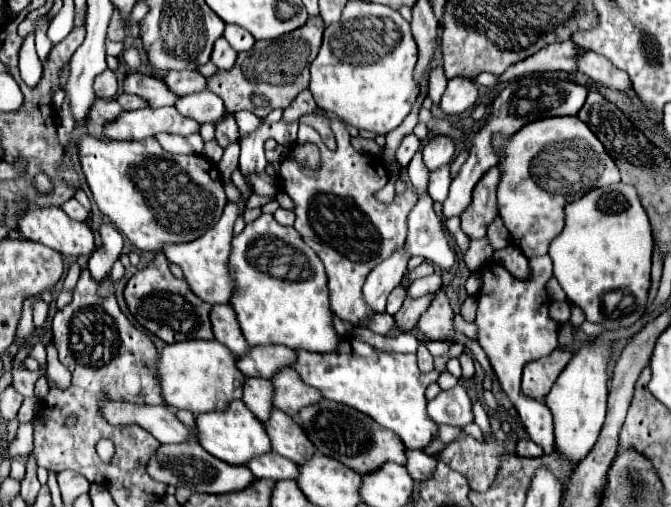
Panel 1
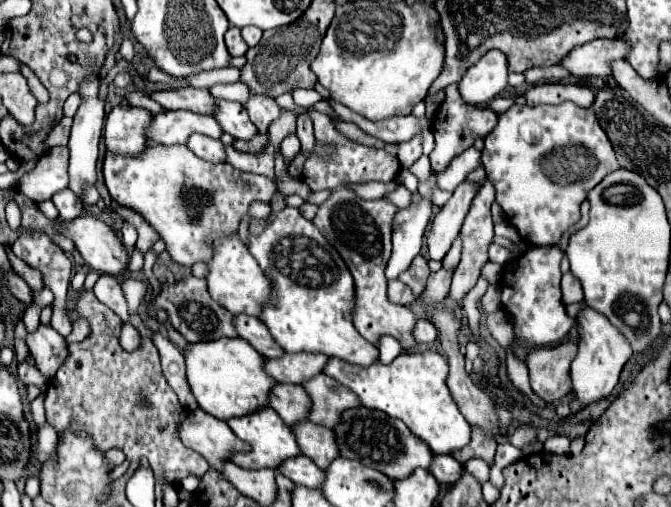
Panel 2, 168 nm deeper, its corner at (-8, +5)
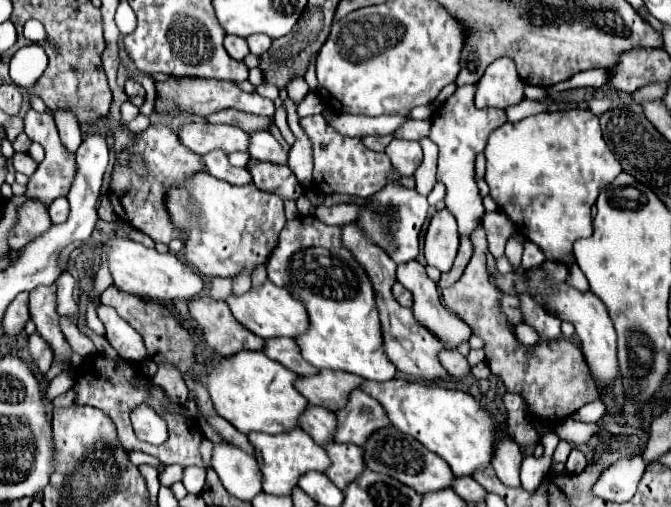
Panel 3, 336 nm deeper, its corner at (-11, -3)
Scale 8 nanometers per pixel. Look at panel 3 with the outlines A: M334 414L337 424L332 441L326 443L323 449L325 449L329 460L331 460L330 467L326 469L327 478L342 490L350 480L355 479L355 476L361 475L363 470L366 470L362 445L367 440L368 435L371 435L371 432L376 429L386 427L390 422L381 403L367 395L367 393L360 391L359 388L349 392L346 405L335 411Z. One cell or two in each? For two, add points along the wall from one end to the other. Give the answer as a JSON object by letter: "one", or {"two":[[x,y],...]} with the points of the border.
{"A":{"two":[[332,440],[350,442],[361,446]]}}

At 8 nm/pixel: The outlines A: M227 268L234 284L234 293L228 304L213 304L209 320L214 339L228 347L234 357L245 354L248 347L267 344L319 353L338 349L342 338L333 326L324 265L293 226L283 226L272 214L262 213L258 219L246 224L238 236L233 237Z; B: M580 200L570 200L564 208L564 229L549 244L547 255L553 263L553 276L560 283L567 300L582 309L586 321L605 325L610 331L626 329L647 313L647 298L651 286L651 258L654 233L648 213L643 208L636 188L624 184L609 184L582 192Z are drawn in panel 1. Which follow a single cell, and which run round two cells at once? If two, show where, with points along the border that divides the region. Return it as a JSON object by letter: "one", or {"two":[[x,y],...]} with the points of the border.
{"A":{"two":[[229,302],[235,314],[239,330],[249,346]]},"B":"one"}

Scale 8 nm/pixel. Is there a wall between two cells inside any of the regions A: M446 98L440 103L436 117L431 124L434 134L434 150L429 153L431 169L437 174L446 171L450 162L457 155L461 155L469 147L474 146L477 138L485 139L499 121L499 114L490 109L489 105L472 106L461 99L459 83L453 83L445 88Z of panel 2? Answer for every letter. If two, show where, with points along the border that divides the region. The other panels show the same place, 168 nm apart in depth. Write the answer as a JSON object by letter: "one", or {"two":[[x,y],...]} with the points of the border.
{"A":"one"}

